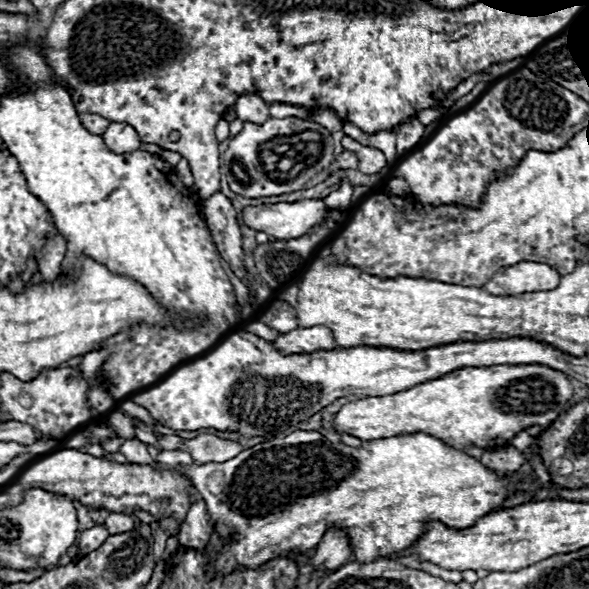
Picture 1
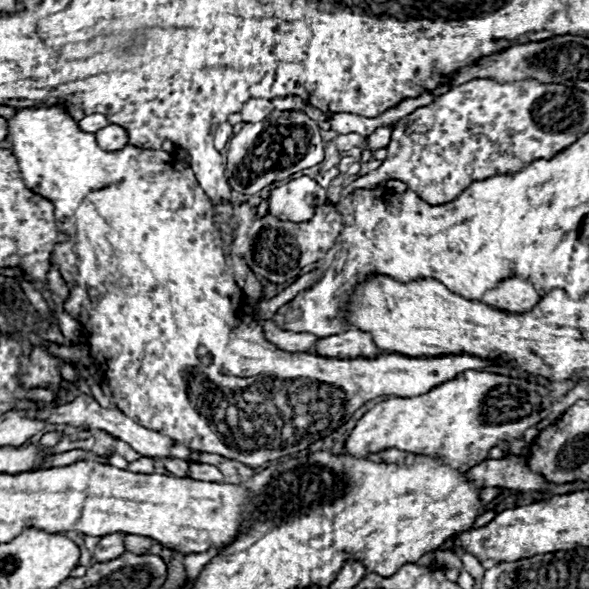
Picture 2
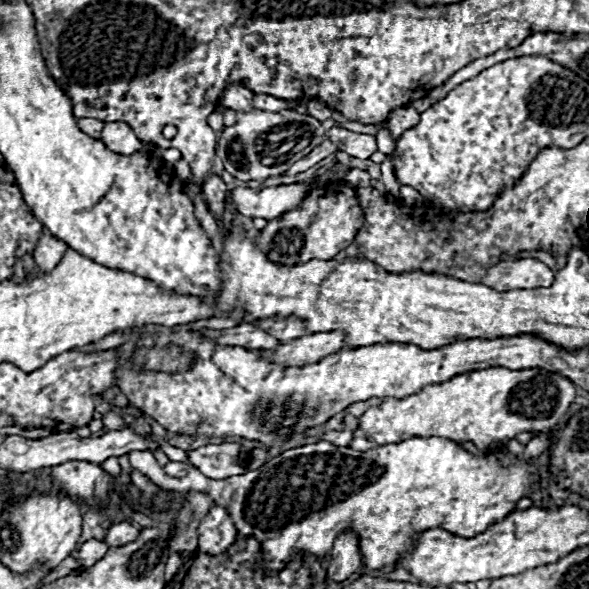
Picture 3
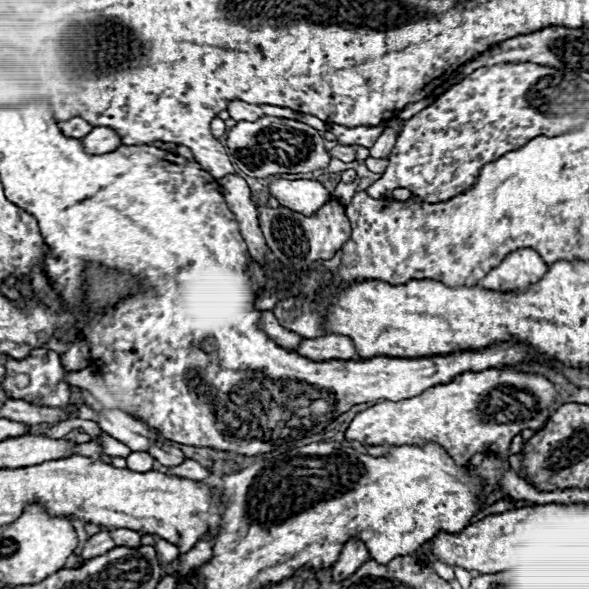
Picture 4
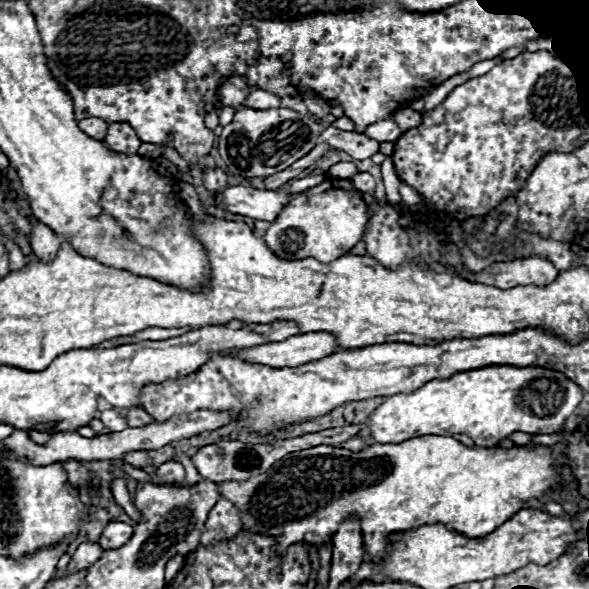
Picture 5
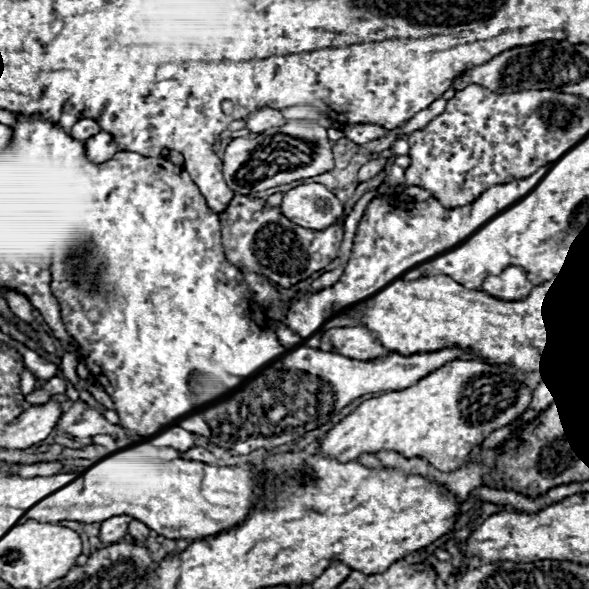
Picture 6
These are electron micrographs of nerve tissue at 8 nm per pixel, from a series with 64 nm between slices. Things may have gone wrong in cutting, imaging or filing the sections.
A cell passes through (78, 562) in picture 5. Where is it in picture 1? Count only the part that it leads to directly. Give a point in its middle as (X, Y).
(93, 538)

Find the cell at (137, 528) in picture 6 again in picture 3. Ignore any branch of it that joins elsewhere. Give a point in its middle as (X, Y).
(124, 533)

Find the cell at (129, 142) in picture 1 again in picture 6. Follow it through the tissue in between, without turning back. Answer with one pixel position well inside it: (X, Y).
(98, 149)

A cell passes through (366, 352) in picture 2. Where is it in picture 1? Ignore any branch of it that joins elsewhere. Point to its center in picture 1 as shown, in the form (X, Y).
(307, 341)

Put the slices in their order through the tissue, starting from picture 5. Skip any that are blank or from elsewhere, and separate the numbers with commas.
5, 3, 1, 4, 2, 6

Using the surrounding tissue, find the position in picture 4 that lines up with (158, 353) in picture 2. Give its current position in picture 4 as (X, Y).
(158, 345)

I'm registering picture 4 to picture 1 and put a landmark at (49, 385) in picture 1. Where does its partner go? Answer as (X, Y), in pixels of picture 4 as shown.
(46, 366)

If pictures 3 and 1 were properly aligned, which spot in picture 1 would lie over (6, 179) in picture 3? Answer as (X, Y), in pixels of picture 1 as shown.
(12, 171)

